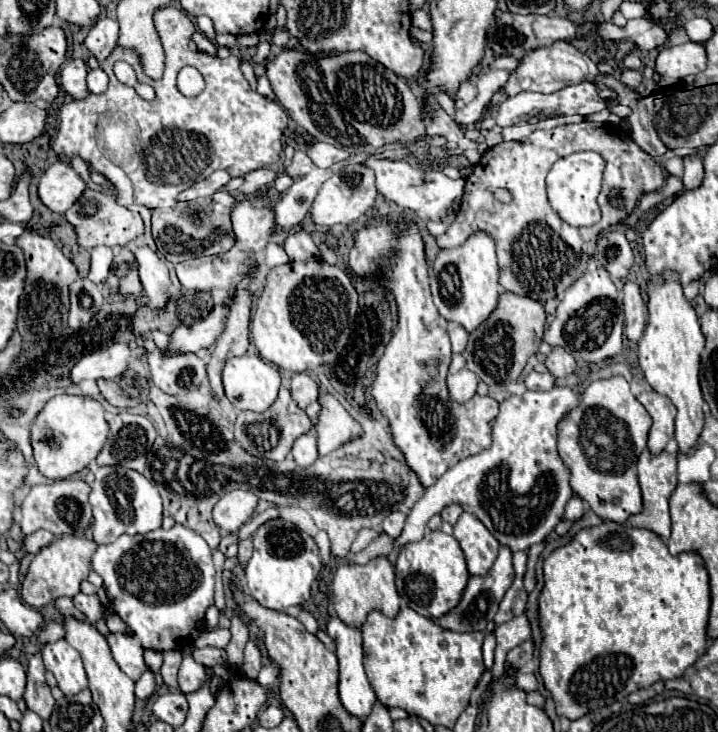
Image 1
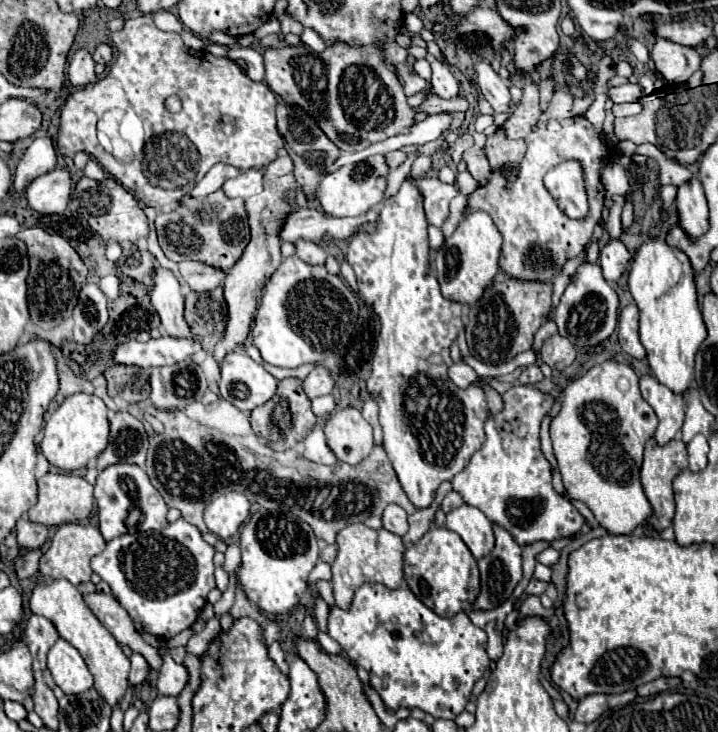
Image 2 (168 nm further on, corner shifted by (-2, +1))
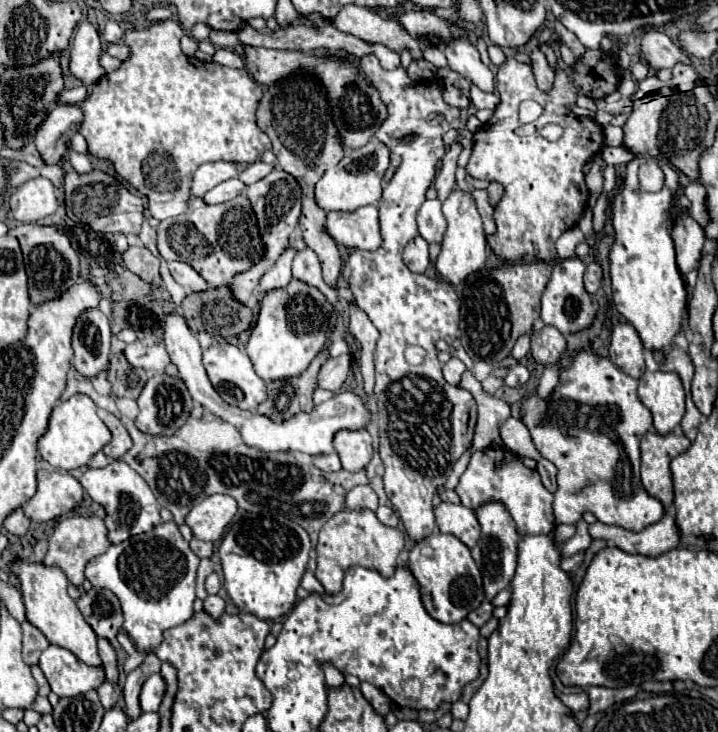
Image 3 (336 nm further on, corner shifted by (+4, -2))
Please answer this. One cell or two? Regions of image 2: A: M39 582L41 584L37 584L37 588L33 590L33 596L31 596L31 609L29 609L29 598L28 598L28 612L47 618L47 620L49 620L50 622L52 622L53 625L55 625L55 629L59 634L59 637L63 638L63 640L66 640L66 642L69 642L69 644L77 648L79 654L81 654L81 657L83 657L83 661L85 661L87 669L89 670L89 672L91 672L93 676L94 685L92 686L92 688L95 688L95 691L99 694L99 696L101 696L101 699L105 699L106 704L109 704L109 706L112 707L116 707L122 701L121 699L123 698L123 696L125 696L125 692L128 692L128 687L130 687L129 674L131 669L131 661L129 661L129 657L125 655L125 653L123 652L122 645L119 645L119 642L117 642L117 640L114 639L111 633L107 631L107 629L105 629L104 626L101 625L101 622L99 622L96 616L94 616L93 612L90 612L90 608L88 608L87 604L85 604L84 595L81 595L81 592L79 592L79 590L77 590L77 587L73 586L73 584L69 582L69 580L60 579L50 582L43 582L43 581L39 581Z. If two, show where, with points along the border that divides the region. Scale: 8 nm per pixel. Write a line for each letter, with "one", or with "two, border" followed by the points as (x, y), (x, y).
A: one

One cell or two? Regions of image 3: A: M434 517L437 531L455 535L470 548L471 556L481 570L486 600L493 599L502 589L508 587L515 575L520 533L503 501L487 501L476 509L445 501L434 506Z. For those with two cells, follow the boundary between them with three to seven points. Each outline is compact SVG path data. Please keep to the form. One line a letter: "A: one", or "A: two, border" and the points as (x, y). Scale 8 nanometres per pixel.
A: two, border (474, 509), (480, 530), (476, 542), (470, 548)

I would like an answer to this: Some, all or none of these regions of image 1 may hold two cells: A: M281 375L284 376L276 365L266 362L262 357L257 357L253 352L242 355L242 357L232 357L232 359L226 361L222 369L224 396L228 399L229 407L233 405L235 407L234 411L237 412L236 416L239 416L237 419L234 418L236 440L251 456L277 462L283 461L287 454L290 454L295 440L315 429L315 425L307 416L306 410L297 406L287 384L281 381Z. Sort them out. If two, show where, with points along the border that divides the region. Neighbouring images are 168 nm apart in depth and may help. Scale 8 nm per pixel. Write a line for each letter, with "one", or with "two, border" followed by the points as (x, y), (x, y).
A: two, border (283, 383), (277, 391), (277, 396), (266, 409), (261, 411), (243, 409), (237, 412)

